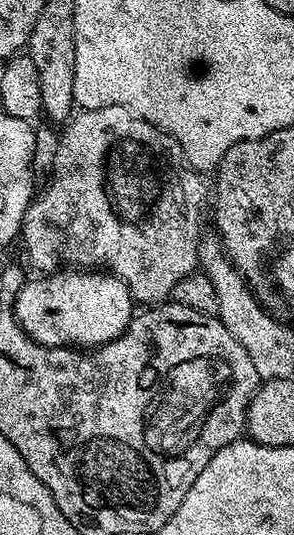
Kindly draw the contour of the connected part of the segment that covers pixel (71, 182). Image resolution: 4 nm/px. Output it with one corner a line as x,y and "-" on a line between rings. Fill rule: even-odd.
111,106
110,108
80,110
63,127
60,134
58,156
54,156
54,164
46,178
48,187
41,194
39,191
38,196
33,197
24,217
19,241
24,242
24,254
28,257
29,262
27,265
29,267
32,265
36,272
55,272
61,268
99,268
101,271
121,278
132,291
132,297
137,303
163,303
171,295
173,288
197,269
200,260
200,243
202,241
200,214
196,211
195,204
188,199
187,192
184,191
184,174
180,171
180,162
182,166
180,145
165,130
160,130
154,124
142,120
137,114
132,114
126,108

